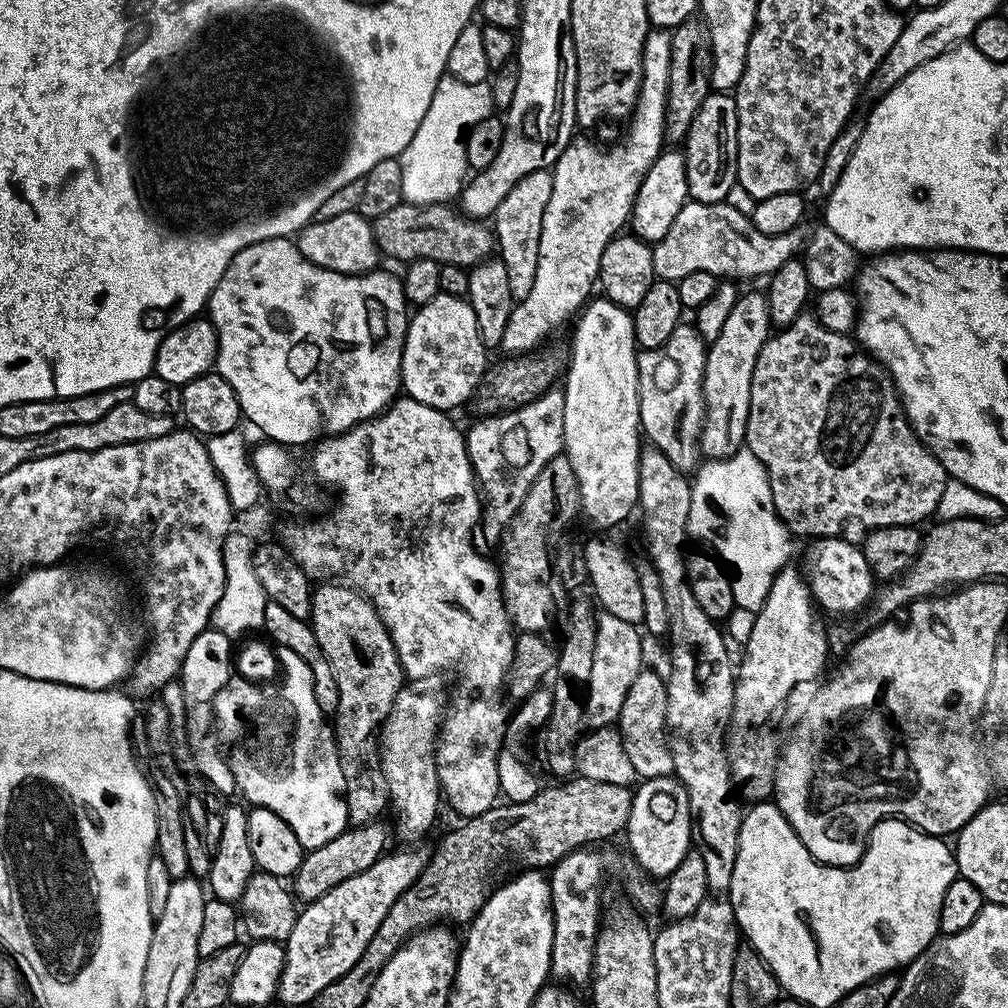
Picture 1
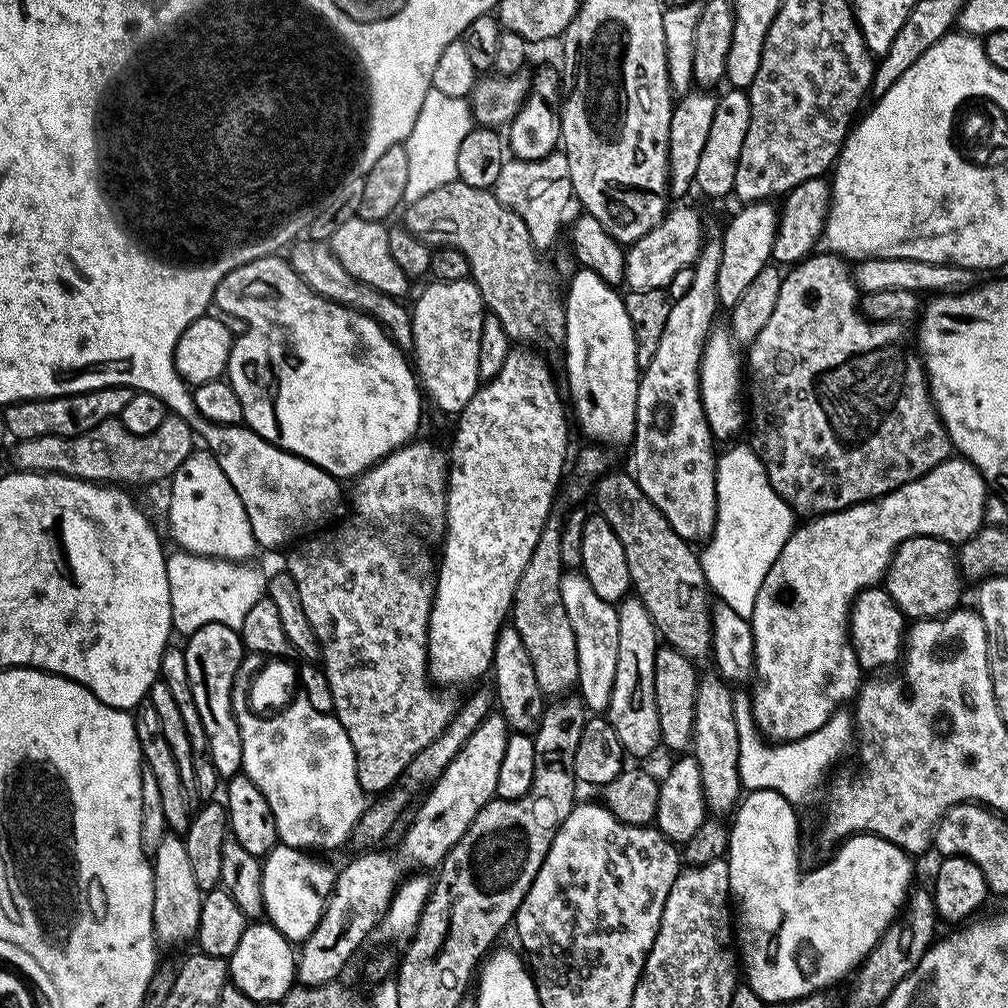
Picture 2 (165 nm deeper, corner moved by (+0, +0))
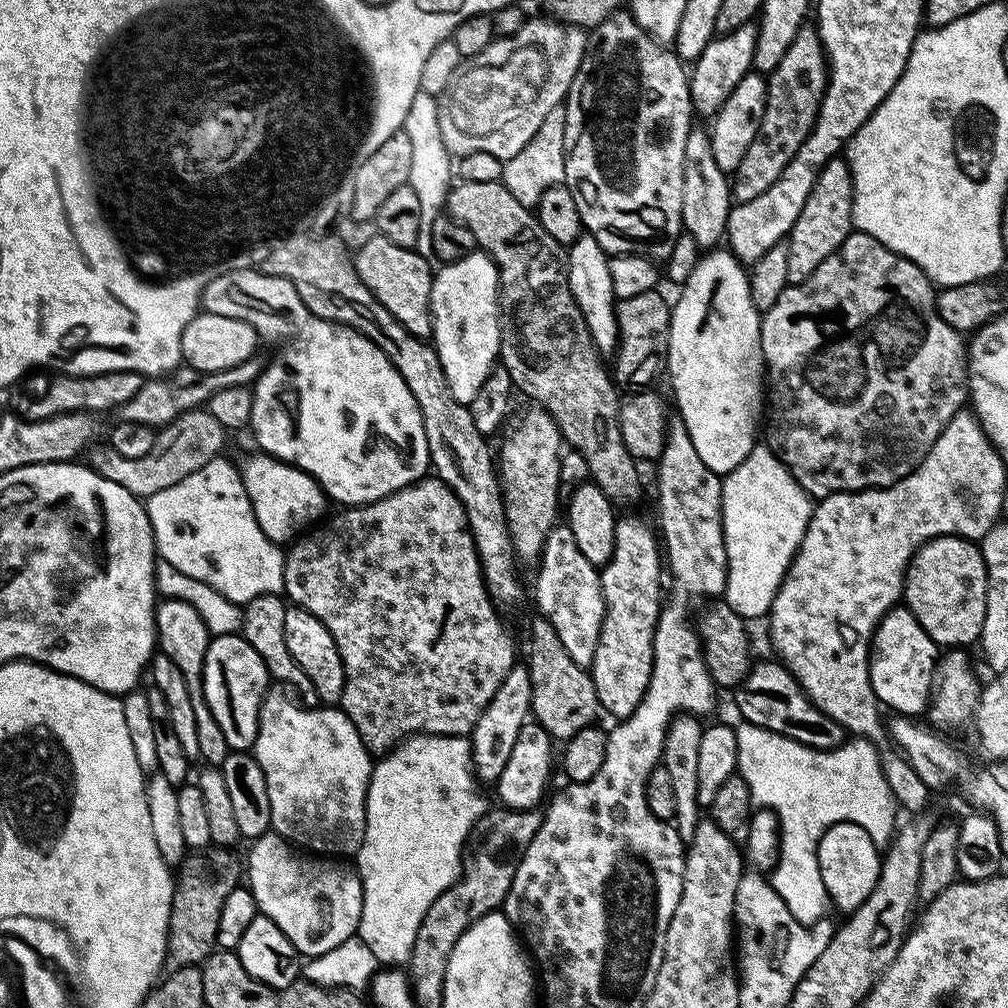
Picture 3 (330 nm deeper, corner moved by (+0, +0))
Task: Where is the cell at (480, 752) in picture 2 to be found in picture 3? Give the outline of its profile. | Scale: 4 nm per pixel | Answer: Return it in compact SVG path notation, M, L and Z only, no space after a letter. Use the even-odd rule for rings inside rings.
M517 662L513 664L510 674L502 678L502 686L498 686L494 698L490 698L486 710L482 710L482 718L478 718L474 730L470 733L472 763L477 781L485 785L488 783L488 786L495 785L496 779L502 774L506 762L510 759L510 753L514 750L518 733L522 731L524 724L529 723L531 711L532 687L528 665L524 662Z

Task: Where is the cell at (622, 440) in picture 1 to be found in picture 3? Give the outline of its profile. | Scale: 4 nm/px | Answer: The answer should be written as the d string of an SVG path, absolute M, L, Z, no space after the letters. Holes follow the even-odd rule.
M582 234L567 249L568 281L570 290L582 310L582 318L586 318L586 326L592 335L594 346L601 354L615 353L620 339L616 325L616 295L610 282L610 256L598 246L594 237Z

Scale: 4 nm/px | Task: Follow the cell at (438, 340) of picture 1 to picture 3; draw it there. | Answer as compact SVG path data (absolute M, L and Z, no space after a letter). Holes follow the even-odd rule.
M474 251L453 264L435 269L430 290L432 334L430 343L436 349L438 362L446 374L450 394L458 402L474 402L474 394L497 367L500 354L500 275L496 264L482 251Z

